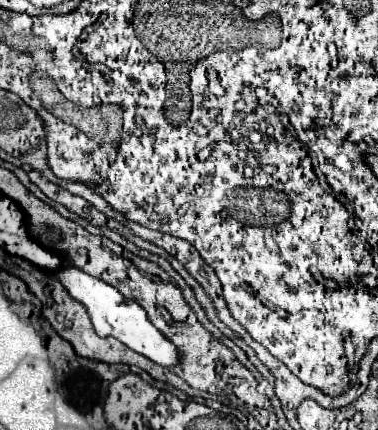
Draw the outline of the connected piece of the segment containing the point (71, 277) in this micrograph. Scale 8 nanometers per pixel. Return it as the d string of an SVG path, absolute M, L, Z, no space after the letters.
M67 262L55 276L61 280L61 284L67 288L67 292L87 308L93 328L99 336L113 336L119 342L123 342L125 346L129 346L131 350L147 356L149 360L153 360L165 368L175 368L181 362L179 348L151 324L151 320L147 318L147 312L135 300L123 298L123 294L119 290L115 290L113 286L109 286L107 282L89 276Z

